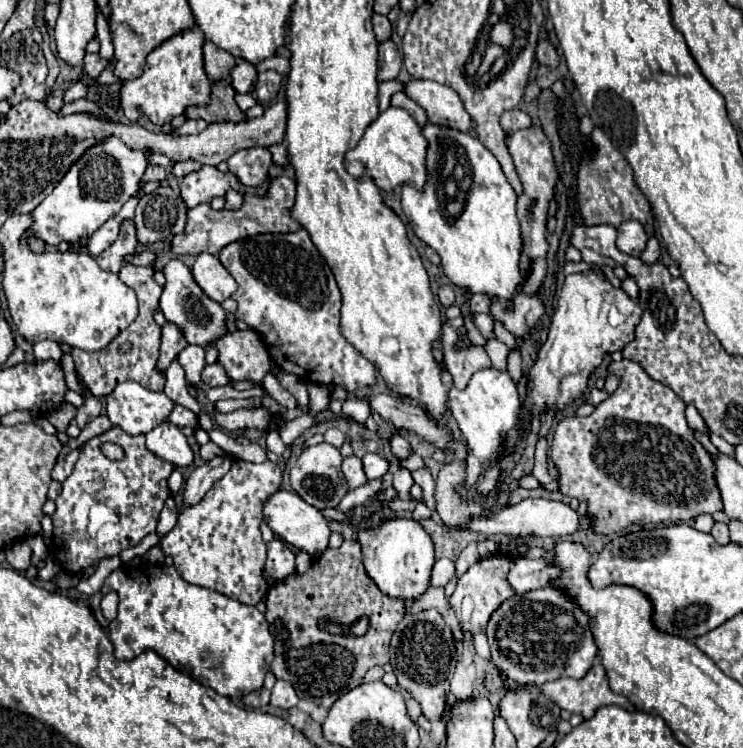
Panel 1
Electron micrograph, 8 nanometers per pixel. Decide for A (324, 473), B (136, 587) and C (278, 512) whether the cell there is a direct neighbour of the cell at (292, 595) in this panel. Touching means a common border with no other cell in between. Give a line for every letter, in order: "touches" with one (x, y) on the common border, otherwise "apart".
A: apart
B: touches (272, 639)
C: touches (322, 552)

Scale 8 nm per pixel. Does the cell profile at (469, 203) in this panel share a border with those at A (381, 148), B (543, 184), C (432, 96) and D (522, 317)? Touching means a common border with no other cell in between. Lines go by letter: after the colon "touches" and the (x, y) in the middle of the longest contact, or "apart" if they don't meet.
A: touches (425, 165)
B: touches (519, 225)
C: touches (446, 126)
D: touches (505, 301)

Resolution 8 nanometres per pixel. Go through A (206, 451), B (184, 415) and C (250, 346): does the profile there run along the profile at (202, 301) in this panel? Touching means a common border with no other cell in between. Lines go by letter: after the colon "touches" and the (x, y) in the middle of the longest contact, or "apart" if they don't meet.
A: apart
B: apart
C: touches (220, 338)

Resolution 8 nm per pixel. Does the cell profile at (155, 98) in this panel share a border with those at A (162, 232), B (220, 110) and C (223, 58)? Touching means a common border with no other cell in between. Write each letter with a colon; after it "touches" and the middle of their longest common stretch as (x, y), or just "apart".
A: apart
B: touches (201, 105)
C: touches (203, 61)

